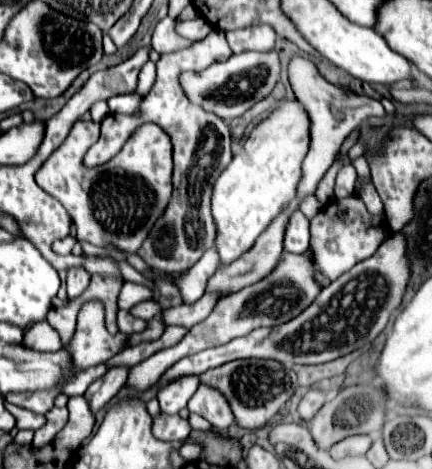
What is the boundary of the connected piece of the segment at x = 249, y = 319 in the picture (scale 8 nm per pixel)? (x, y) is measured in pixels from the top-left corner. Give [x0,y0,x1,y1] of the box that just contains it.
[125,253,321,393]

